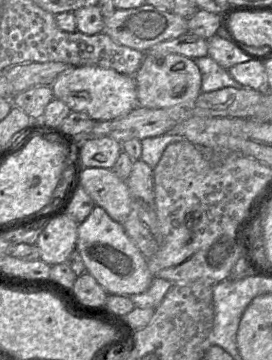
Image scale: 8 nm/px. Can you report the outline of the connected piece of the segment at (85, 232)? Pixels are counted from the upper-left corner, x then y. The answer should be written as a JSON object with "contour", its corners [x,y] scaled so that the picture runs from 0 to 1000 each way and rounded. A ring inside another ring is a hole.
{"contour":[[[349,572],[324,603],[287,625],[279,694],[313,750],[397,817],[478,822],[533,811],[555,792],[563,764],[533,717],[467,656],[452,625],[419,614],[368,572]]]}

